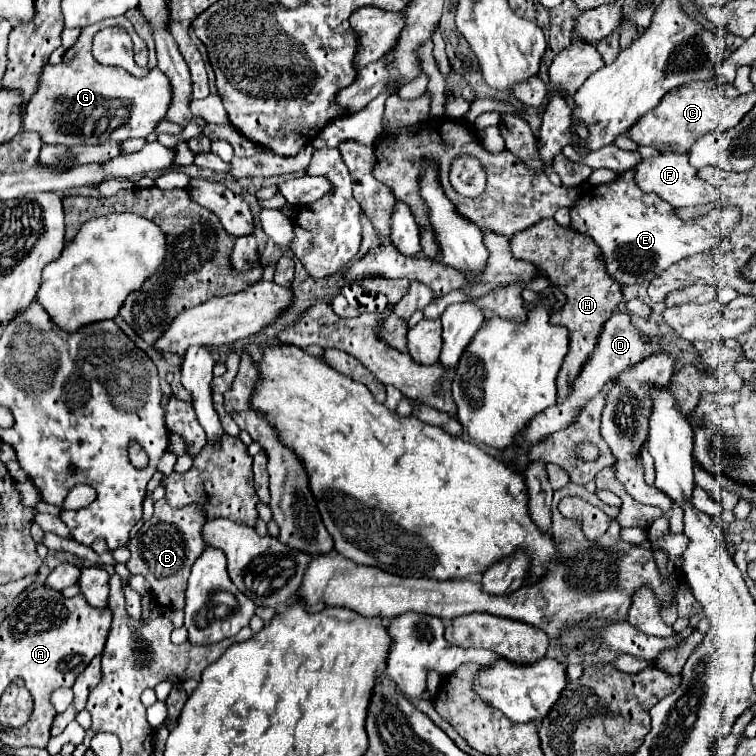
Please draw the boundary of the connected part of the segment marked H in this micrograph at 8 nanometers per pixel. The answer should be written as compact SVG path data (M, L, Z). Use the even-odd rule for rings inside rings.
M555 219L539 221L537 225L531 225L529 229L515 233L511 237L511 251L515 259L533 263L541 271L545 271L553 285L557 285L561 293L567 297L567 303L551 317L553 323L565 325L569 329L569 353L561 367L561 375L557 377L557 397L561 401L561 397L565 397L567 385L573 381L573 377L577 377L577 369L581 369L585 357L589 357L589 353L593 351L601 325L623 301L623 285L609 277L603 253L591 237L571 227L561 227Z

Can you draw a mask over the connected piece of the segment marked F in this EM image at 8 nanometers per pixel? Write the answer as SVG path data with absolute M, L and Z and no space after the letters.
M659 151L655 157L641 159L633 169L635 183L645 193L655 193L663 201L667 201L671 207L697 207L697 205L717 204L719 192L709 185L705 179L697 177L697 169L689 163L689 153L677 153L677 151Z

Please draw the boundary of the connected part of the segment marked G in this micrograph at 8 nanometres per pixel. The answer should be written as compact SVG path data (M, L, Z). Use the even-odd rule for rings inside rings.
M107 21L85 27L77 43L65 51L63 61L45 65L39 77L39 87L29 99L23 115L23 129L41 135L49 145L95 145L101 141L125 141L131 137L147 137L155 133L157 125L165 119L173 89L169 79L151 69L145 77L133 77L123 67L101 65L91 55L93 35L107 27ZM63 95L63 105L55 105L55 97ZM125 113L129 119L111 119L111 115Z

